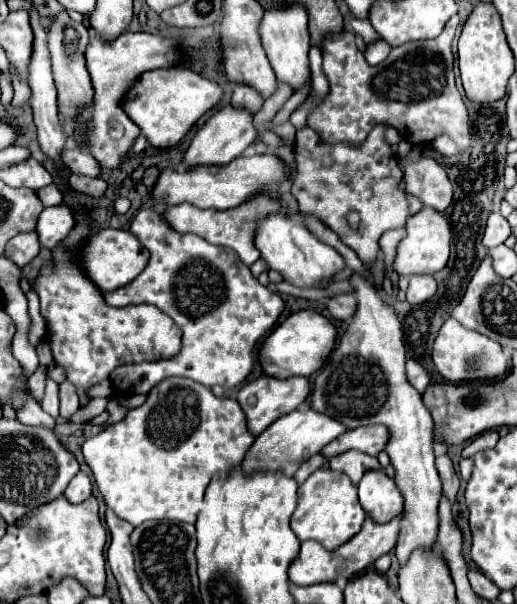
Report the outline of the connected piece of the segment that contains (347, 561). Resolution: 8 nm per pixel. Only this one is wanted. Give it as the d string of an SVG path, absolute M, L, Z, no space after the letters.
M397 516L389 524L375 524L367 518L363 522L363 528L359 530L359 534L355 534L349 542L345 542L337 550L325 550L319 542L313 542L313 540L303 542L299 556L289 566L291 582L297 586L313 586L313 584L323 584L323 582L335 582L339 576L345 580L351 580L353 576L361 574L379 556L387 554L395 546L397 532L399 532L399 520L401 520L401 516Z

